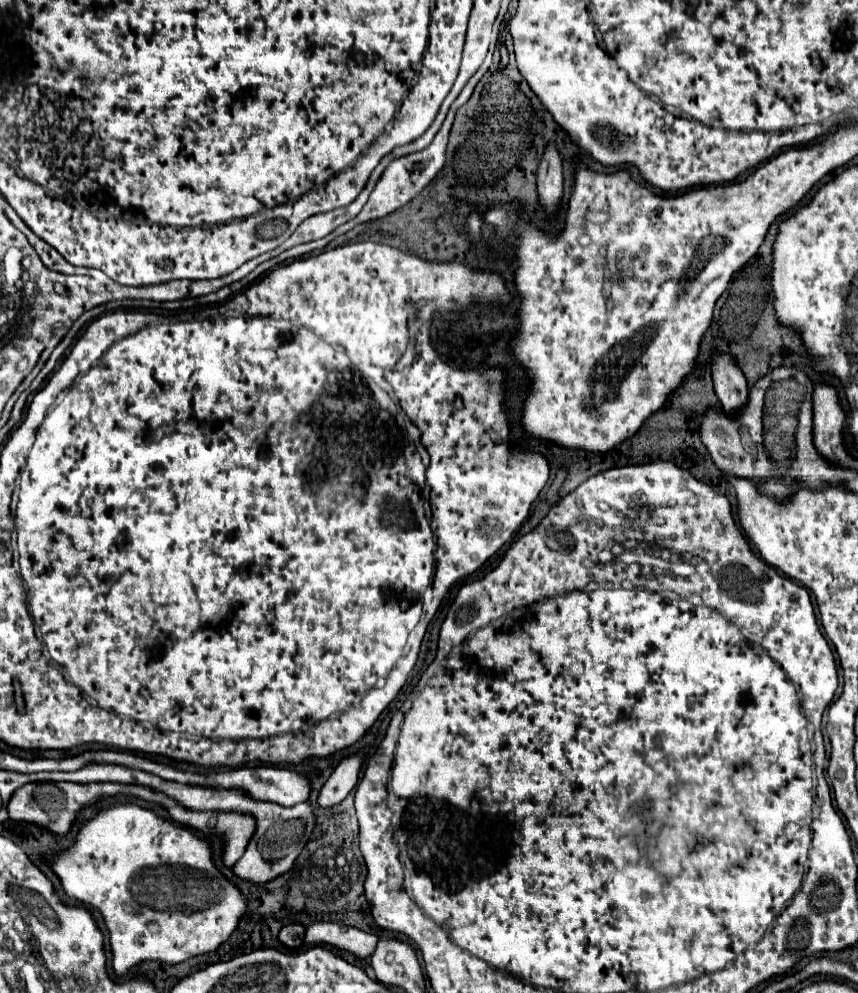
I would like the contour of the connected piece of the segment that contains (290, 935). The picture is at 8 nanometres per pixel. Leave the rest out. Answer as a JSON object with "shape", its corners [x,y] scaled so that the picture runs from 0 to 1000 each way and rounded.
{"shape":[[[334,931],[325,939],[325,947],[337,955],[351,955],[355,945],[355,935],[351,931]]]}

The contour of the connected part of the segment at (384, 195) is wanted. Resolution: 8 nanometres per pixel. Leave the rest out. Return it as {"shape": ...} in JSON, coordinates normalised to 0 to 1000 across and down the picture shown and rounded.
{"shape":[[[509,135],[509,141],[505,141],[505,145],[500,145],[500,149],[495,149],[491,153],[484,153],[481,157],[470,157],[467,161],[460,161],[456,167],[451,167],[451,171],[446,173],[444,181],[439,183],[439,187],[432,193],[432,197],[430,197],[428,205],[423,207],[423,211],[411,222],[407,222],[404,226],[400,226],[397,230],[402,230],[402,234],[404,234],[404,232],[414,230],[416,226],[446,220],[446,218],[451,218],[451,216],[470,209],[474,203],[479,203],[507,179],[507,175],[516,169],[521,139],[523,139],[523,135]]]}

